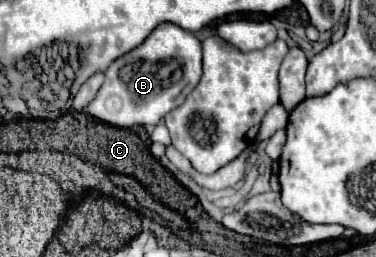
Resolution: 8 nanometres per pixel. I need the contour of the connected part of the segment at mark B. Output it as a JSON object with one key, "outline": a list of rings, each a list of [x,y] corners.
{"outline":[[[159,24],[143,44],[119,56],[107,70],[105,82],[97,96],[83,108],[101,122],[119,128],[157,124],[167,112],[177,108],[187,92],[195,88],[201,78],[201,42],[199,38],[179,28],[177,24]]]}

